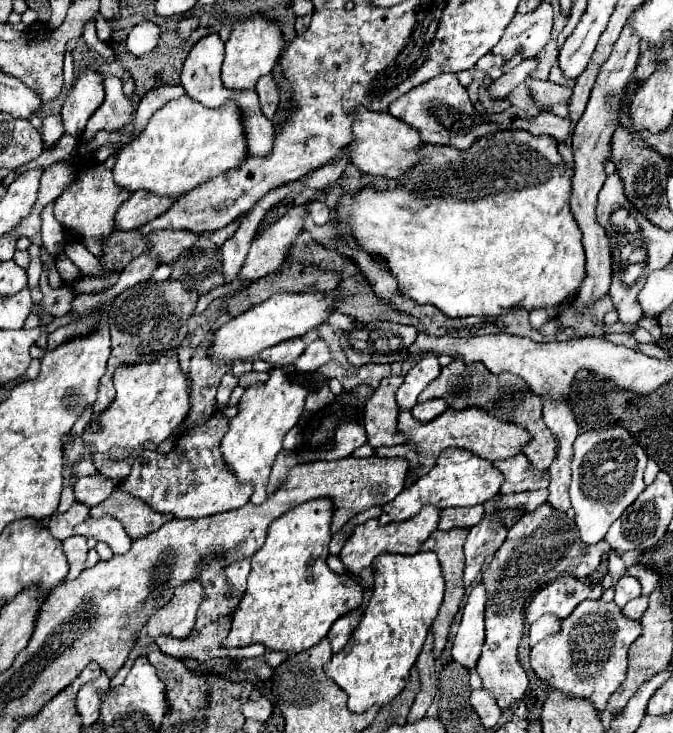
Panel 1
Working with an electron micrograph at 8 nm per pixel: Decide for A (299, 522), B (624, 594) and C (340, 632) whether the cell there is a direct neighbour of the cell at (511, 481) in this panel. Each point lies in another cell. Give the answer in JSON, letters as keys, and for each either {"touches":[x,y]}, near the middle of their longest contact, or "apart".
{"A":"apart","B":"apart","C":"apart"}

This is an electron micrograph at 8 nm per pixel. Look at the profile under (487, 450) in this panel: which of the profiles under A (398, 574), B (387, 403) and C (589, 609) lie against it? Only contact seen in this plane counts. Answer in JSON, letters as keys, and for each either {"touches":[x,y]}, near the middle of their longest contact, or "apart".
{"A":"apart","B":{"touches":[398,428]},"C":"apart"}

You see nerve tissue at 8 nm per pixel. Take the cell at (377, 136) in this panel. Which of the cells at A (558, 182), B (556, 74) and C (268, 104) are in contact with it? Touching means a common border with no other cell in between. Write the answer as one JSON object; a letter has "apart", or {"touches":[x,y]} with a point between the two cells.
{"A":{"touches":[414,166]},"B":"apart","C":"apart"}

